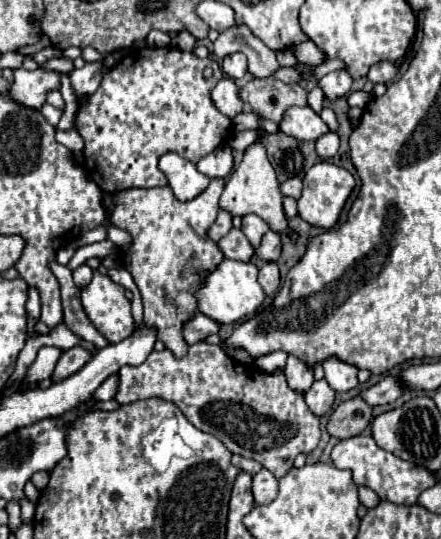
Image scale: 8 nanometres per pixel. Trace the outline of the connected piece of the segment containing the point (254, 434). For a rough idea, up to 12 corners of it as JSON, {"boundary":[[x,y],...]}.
{"boundary":[[217,345],[121,367],[115,401],[175,403],[277,479],[319,419],[283,371]]}

